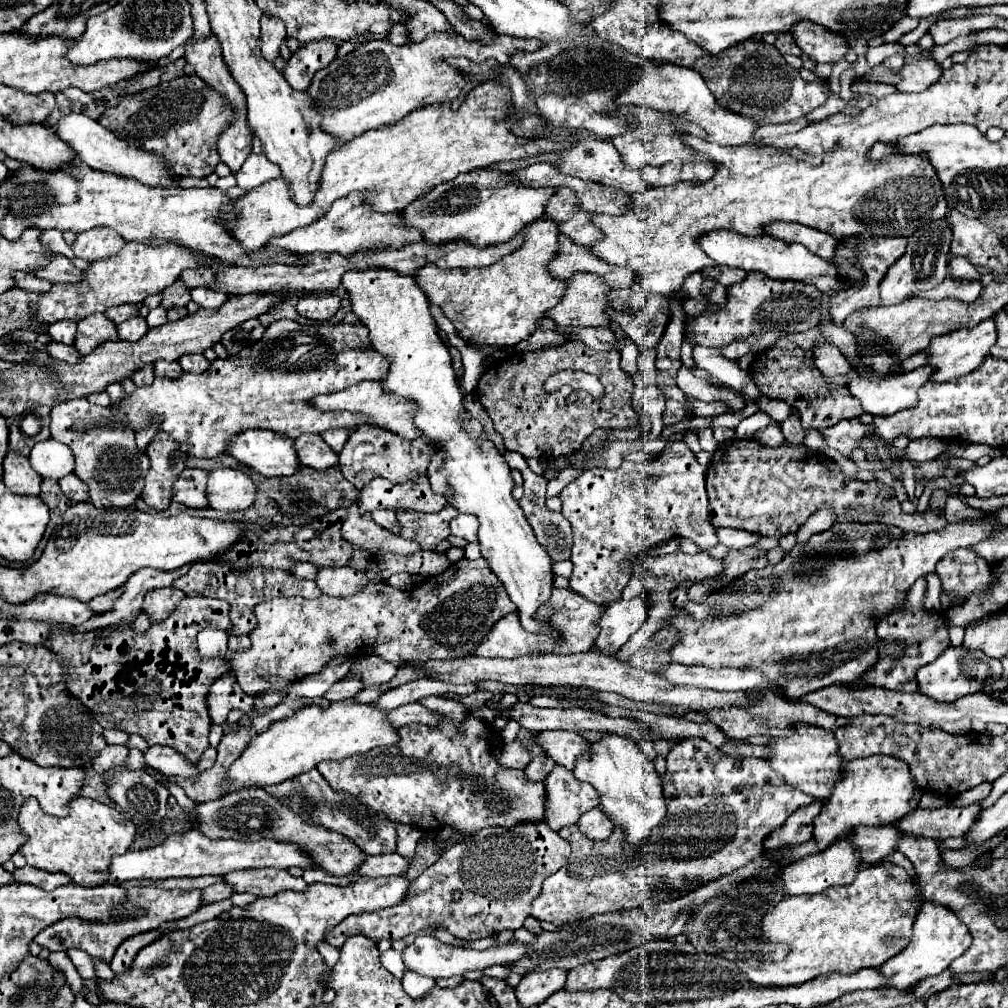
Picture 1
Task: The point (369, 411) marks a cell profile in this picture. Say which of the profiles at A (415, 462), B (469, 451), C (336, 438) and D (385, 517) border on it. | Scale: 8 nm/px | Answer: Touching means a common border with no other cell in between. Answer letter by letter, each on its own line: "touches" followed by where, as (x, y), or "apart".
A: touches (391, 431)
B: touches (404, 398)
C: apart
D: apart

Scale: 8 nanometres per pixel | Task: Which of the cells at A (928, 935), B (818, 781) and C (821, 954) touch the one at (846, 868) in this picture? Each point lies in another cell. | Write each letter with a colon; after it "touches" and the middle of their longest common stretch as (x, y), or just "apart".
A: apart
B: apart
C: touches (823, 890)

